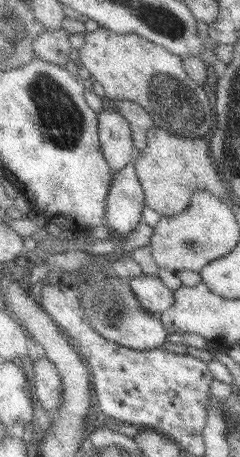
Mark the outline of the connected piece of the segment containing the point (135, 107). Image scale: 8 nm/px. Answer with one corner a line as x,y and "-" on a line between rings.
113,101
110,105
129,121
133,131
133,145
137,151
145,149
148,145
149,130
156,127
146,109
139,103
129,101

